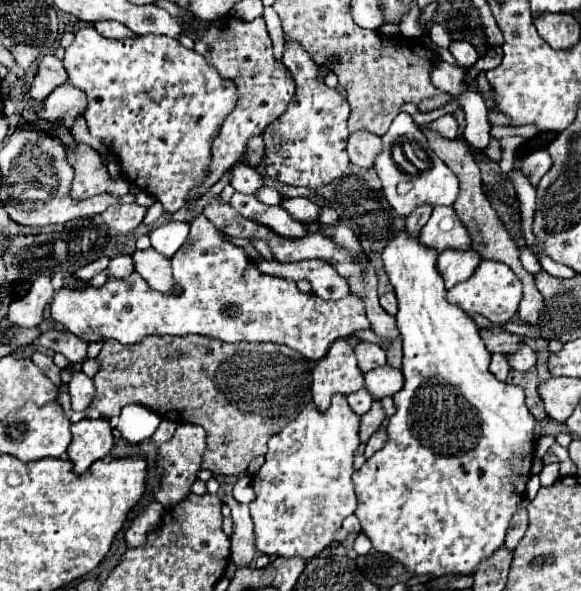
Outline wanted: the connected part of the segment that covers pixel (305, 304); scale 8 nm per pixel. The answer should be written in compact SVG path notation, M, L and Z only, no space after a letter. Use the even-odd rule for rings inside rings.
M197 215L191 221L191 239L193 245L187 251L177 251L173 255L173 277L183 287L183 293L159 293L153 291L139 273L131 273L125 279L107 279L101 287L87 289L59 289L51 303L51 317L65 327L65 331L85 339L85 341L107 341L117 339L123 345L137 343L145 335L187 335L199 333L215 337L227 343L237 341L271 341L293 347L307 359L319 361L329 351L331 343L337 339L351 337L355 331L371 329L371 323L365 315L363 299L349 295L339 301L325 301L313 293L301 293L293 281L261 275L251 259L245 259L241 247L225 241L221 233L205 215Z

